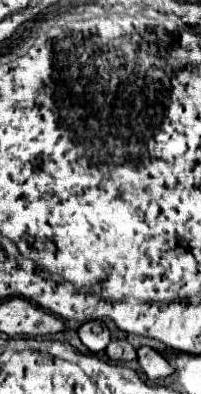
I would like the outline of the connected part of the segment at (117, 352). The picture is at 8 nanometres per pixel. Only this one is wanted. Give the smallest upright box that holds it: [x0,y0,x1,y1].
[106,339,136,361]

